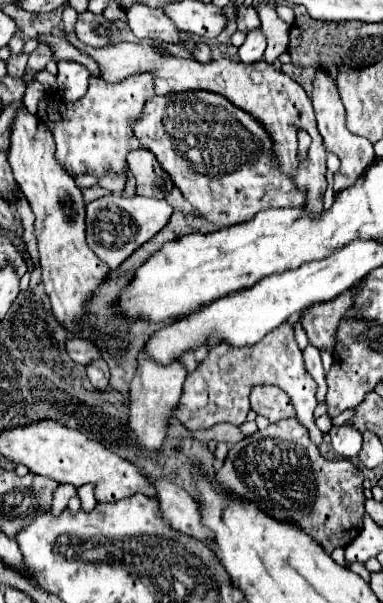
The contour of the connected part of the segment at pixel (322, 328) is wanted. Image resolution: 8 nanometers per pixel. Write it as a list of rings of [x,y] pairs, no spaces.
[[[351,288],[349,292],[341,294],[339,298],[323,302],[323,304],[315,304],[303,312],[299,324],[307,332],[311,346],[333,350],[337,324],[339,324],[341,316],[347,312],[347,308],[353,306],[355,292],[357,292],[357,288]]]

